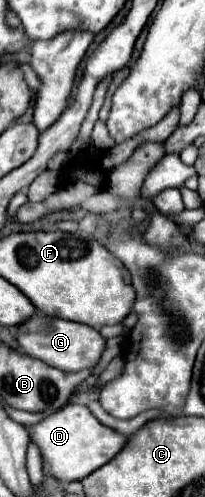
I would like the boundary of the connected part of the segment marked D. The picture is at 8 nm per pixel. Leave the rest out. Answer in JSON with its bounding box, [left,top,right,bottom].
[26,405,126,481]

